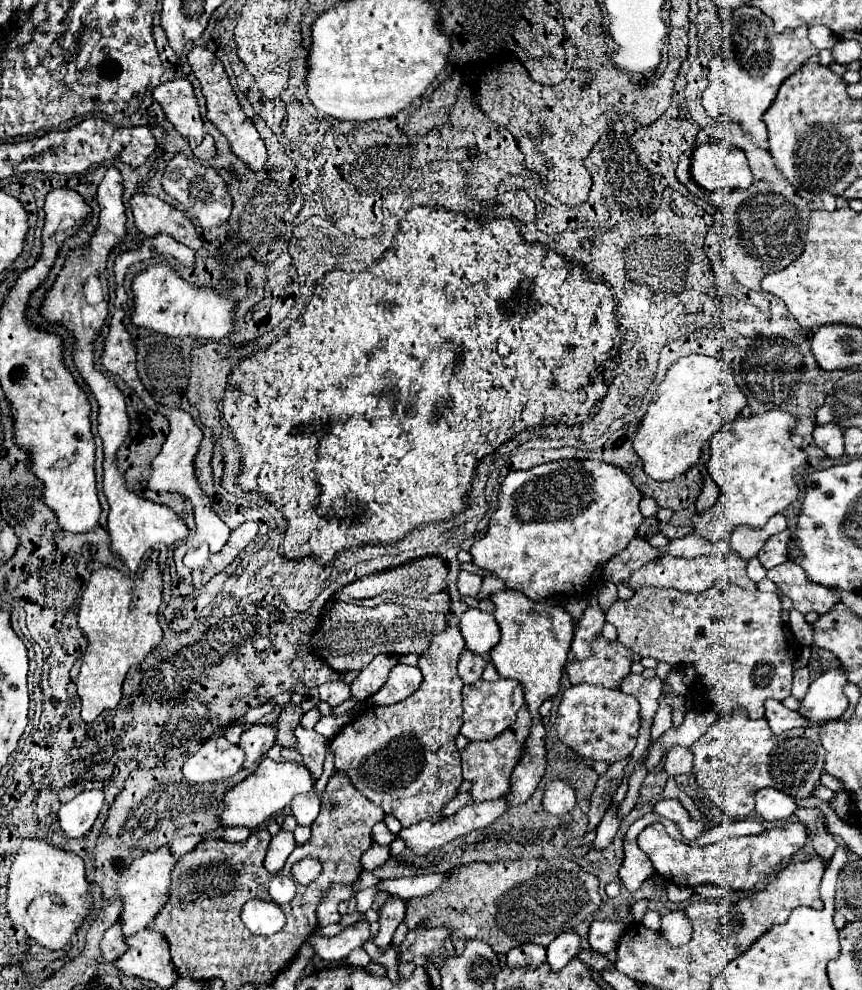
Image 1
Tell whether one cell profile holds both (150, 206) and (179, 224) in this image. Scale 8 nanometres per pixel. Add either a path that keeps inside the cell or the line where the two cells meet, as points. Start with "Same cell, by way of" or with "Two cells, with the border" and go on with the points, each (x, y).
Same cell, by way of (166, 220)

